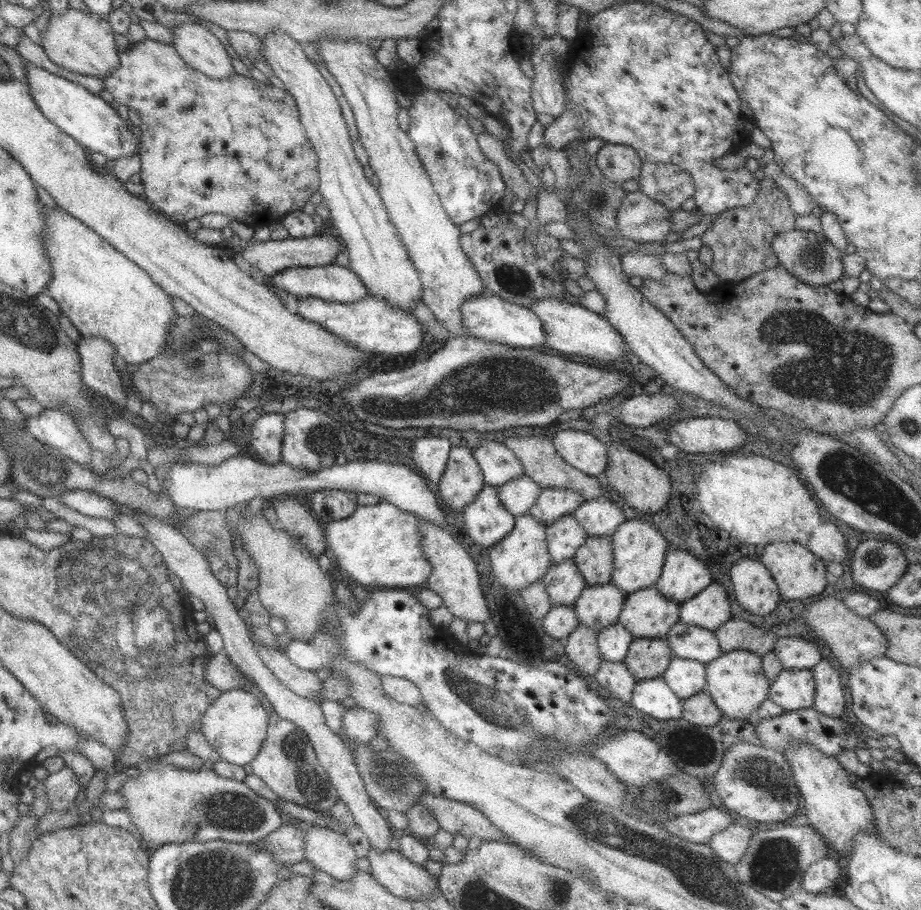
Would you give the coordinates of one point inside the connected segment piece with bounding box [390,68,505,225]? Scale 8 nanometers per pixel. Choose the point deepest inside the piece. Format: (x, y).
(468, 183)

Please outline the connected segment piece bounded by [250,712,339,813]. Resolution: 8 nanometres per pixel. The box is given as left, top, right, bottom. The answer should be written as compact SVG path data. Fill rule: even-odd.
M275 712L269 713L268 735L260 751L250 763L252 772L262 778L274 794L282 800L312 808L319 813L328 813L339 794L332 784L326 768L318 762L312 742L302 728L289 720L280 718Z

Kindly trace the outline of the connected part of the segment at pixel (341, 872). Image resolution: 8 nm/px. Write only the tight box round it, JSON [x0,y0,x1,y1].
[304,825,358,880]

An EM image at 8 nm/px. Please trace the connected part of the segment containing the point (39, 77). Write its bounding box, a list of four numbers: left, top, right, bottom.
[25,60,139,159]

